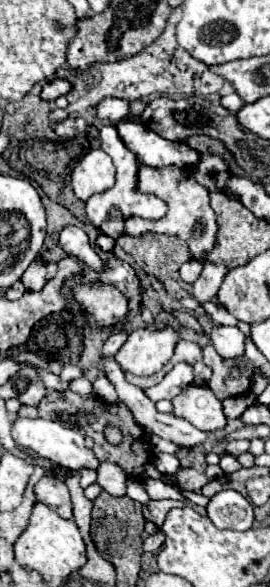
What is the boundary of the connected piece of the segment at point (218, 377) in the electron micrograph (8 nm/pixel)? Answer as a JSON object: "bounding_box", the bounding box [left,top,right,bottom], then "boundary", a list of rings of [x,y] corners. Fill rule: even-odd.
{"bounding_box":[203,344,253,400],"boundary":[[[207,344],[203,348],[203,360],[213,370],[209,388],[217,394],[219,400],[225,400],[229,396],[243,396],[251,390],[253,364],[247,356],[227,360],[219,356],[219,352],[211,344]]]}

